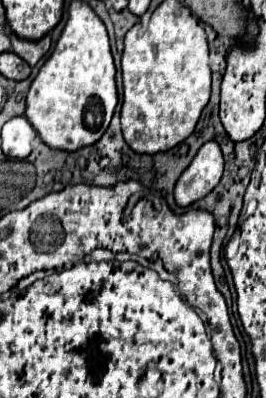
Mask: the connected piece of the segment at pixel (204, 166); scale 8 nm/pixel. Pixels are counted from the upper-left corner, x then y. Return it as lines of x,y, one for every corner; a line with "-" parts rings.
213,138
205,142
195,154
193,162
181,174
175,186
175,202
179,206
189,206
203,196
207,196
221,180
223,174
223,152
219,142

